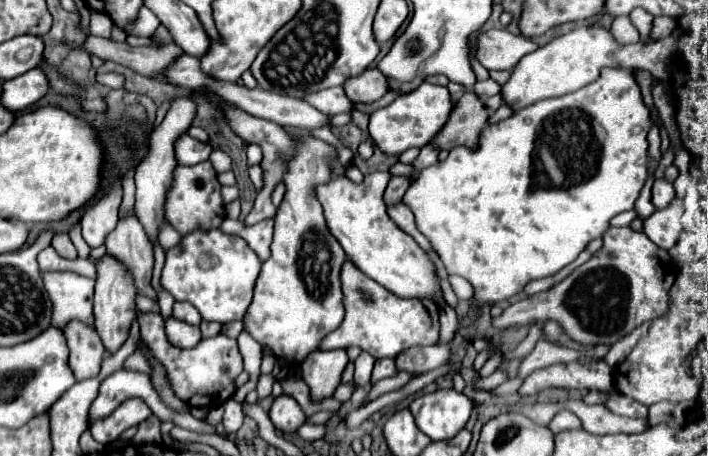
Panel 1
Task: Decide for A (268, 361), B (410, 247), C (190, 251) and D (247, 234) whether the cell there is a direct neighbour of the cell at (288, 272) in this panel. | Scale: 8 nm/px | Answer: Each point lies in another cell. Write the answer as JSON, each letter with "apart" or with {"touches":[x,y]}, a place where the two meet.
{"A":{"touches":[270,350]},"B":{"touches":[325,219]},"C":{"touches":[252,290]},"D":{"touches":[271,242]}}

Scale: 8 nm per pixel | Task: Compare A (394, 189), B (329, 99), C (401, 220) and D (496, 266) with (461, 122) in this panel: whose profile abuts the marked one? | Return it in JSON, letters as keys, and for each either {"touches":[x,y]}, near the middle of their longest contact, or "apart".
{"A":"apart","B":"apart","C":"apart","D":{"touches":[468,146]}}

